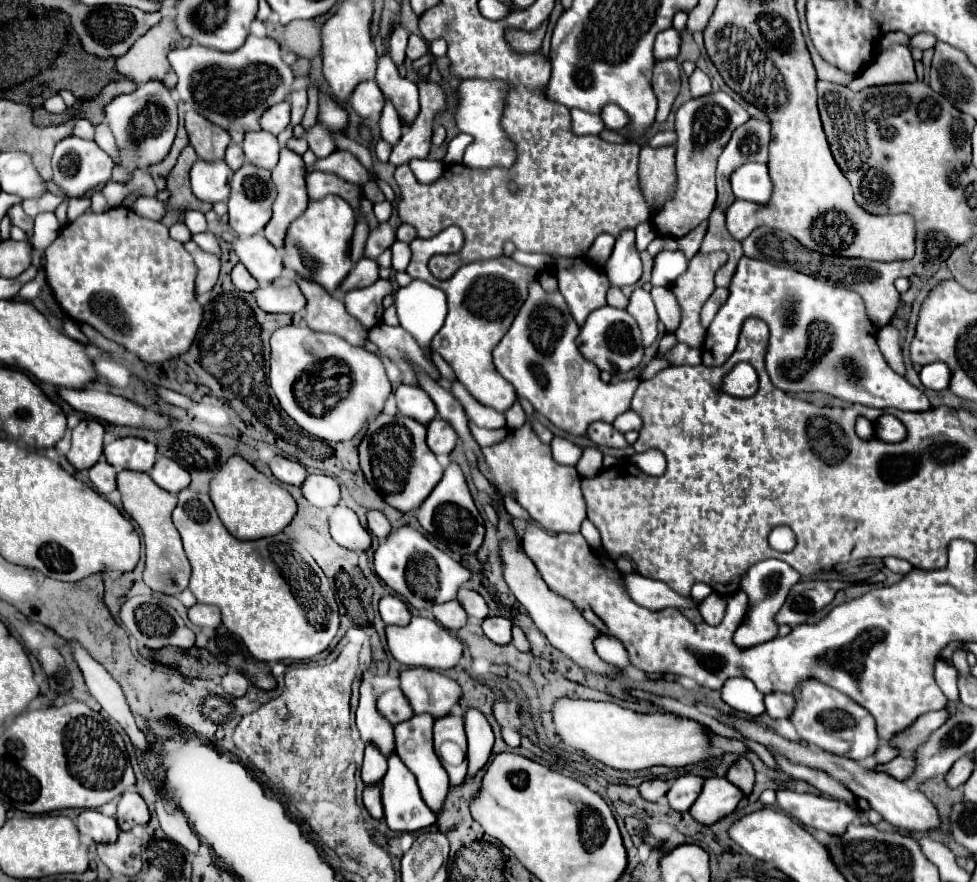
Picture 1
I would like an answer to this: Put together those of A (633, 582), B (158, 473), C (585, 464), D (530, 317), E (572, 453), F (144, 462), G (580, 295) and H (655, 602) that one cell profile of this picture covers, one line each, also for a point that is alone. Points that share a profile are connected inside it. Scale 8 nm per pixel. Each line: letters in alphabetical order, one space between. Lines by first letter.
A H
B
C
D
E
F
G

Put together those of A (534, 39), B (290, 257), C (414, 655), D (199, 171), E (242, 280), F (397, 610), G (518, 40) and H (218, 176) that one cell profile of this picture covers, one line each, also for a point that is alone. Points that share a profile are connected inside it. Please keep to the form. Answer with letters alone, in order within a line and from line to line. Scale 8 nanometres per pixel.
A G
B
C
D H
E
F

